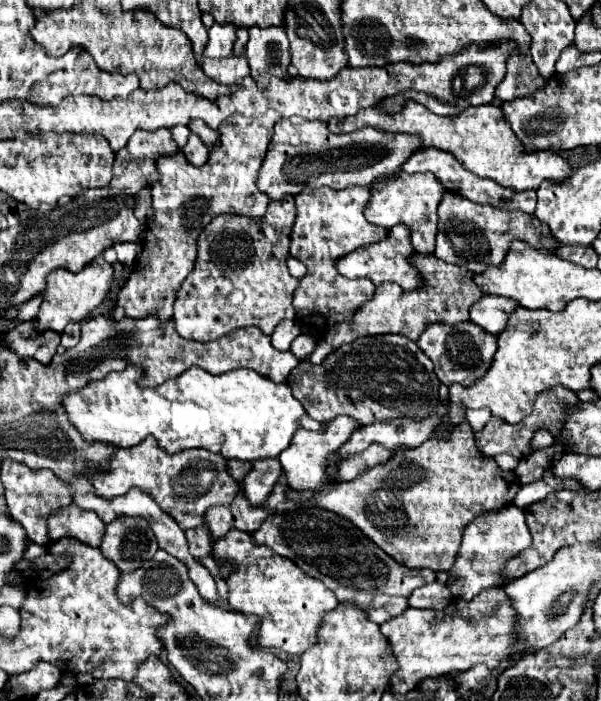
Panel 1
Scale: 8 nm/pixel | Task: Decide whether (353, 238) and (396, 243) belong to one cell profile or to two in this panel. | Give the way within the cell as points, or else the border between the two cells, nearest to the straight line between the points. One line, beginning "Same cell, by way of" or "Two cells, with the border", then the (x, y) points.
Two cells, with the border (350, 278), (343, 276), (338, 271), (337, 262), (343, 256), (349, 254), (349, 252), (353, 252), (353, 250), (386, 240), (389, 237), (389, 229)

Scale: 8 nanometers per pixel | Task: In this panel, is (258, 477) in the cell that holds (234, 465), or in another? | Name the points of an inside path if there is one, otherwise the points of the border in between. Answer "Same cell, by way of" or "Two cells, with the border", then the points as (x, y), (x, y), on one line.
Two cells, with the border (241, 483), (244, 480), (244, 477), (252, 470), (252, 461)

